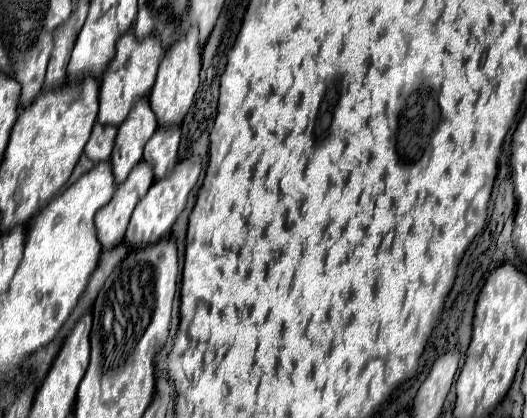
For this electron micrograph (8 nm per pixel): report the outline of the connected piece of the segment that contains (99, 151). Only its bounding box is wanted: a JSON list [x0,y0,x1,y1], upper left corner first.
[84,124,116,162]

